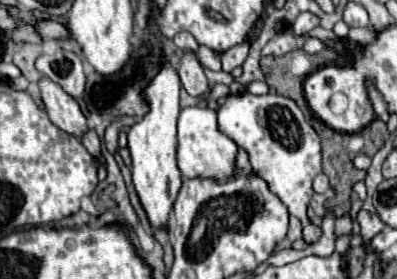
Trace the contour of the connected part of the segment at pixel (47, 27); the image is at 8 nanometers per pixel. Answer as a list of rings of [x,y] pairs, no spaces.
[[[39,20],[37,30],[39,30],[39,36],[41,36],[43,42],[47,42],[47,40],[67,40],[69,38],[67,28],[61,22],[55,22],[55,20]]]

